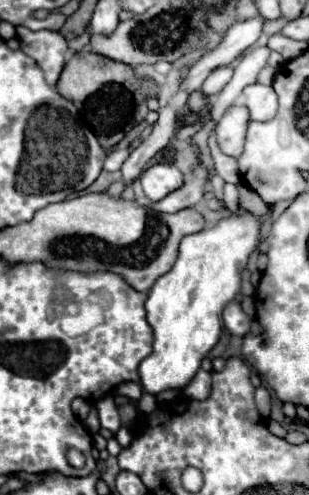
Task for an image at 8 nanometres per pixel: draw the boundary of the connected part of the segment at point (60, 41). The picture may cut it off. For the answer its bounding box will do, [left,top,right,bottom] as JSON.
[17,26,67,86]

